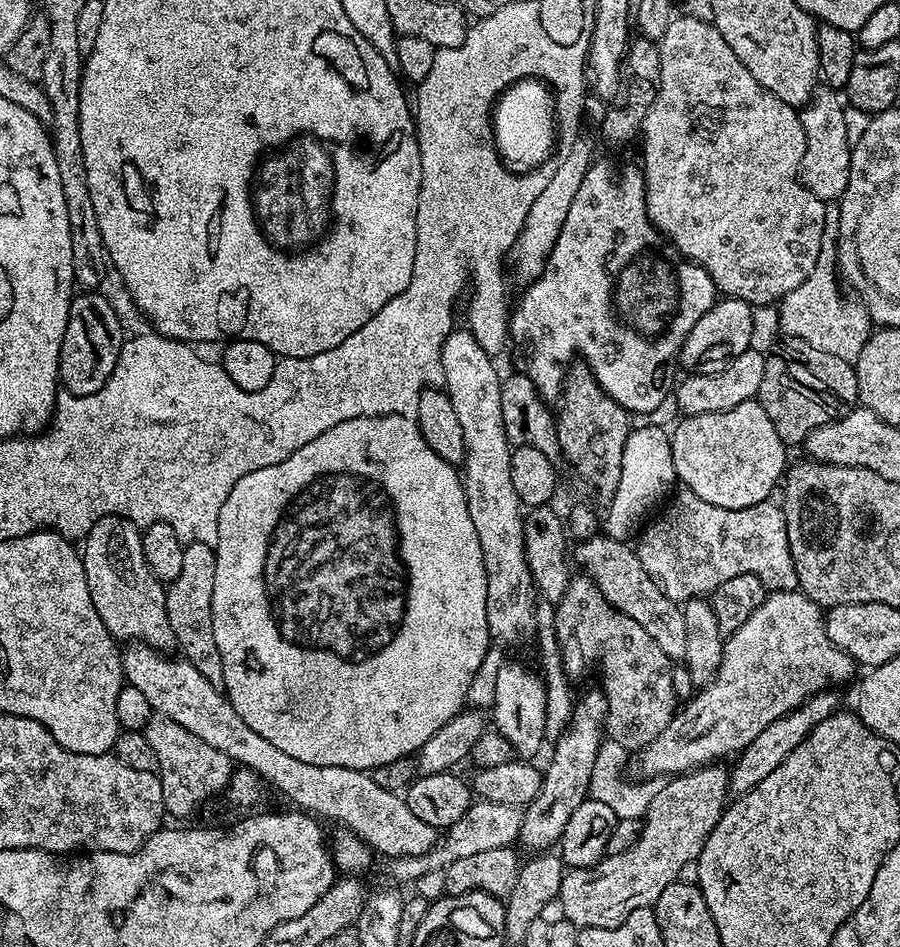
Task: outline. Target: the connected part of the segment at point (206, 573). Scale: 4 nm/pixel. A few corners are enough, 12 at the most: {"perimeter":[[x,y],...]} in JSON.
{"perimeter":[[184,544],[166,614],[183,655],[219,661],[212,629],[216,550]]}

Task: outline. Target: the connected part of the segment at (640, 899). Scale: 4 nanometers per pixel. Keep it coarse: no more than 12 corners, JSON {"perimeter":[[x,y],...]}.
{"perimeter":[[643,813],[622,854],[562,876],[573,929],[651,908],[696,848],[668,848],[668,816]]}

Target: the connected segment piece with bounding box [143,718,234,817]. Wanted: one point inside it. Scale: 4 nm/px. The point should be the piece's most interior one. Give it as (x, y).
(191, 773)

